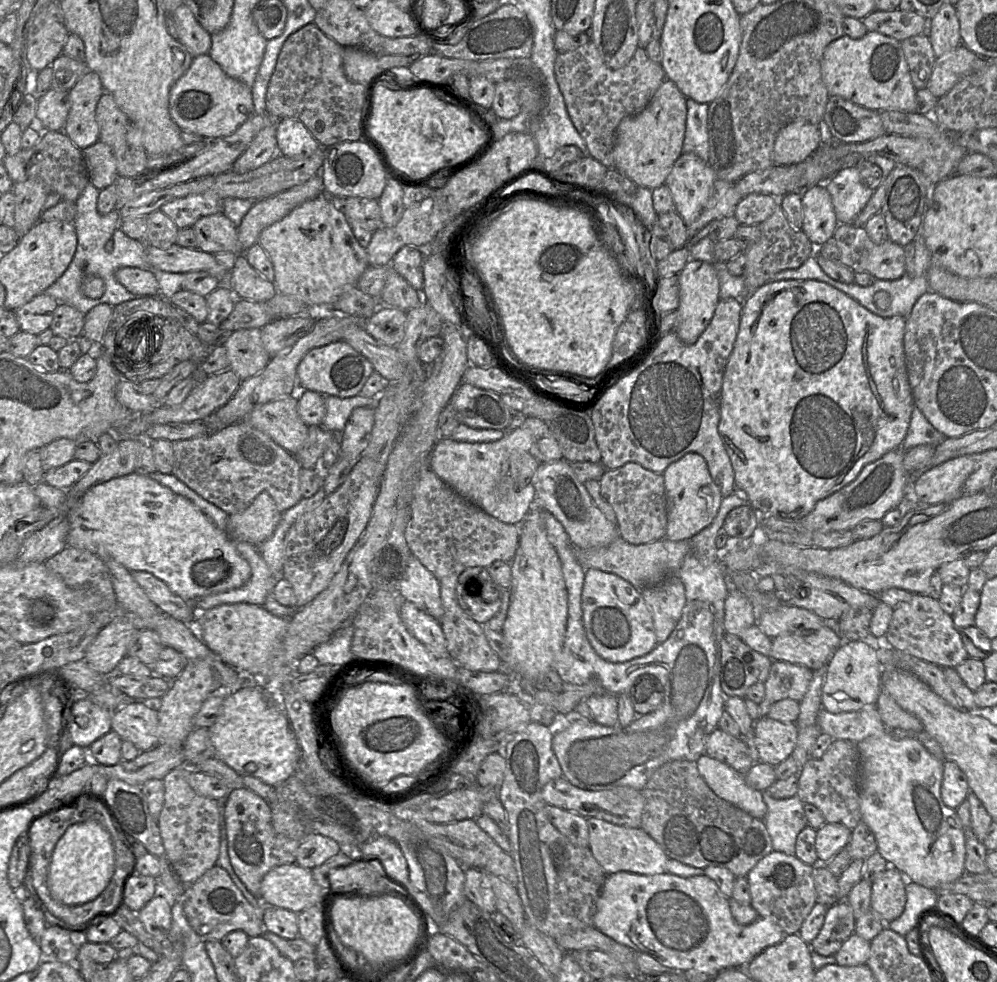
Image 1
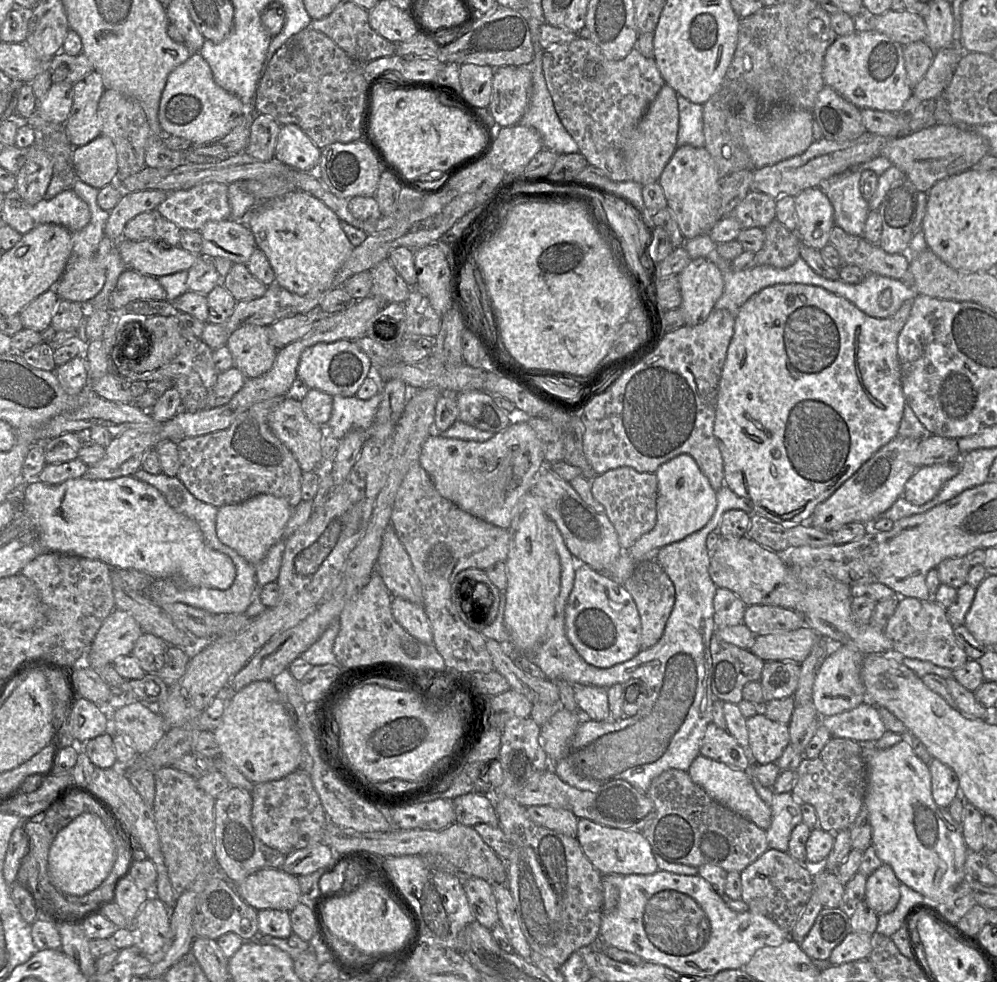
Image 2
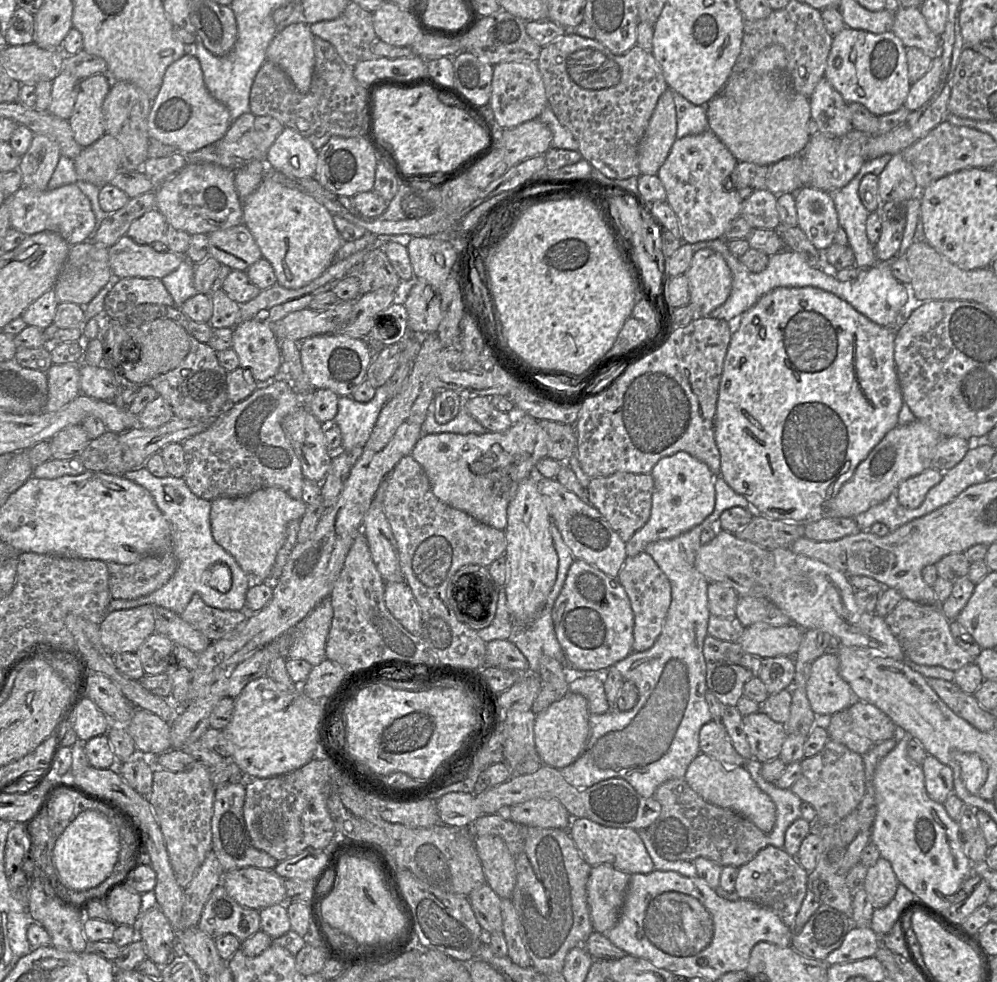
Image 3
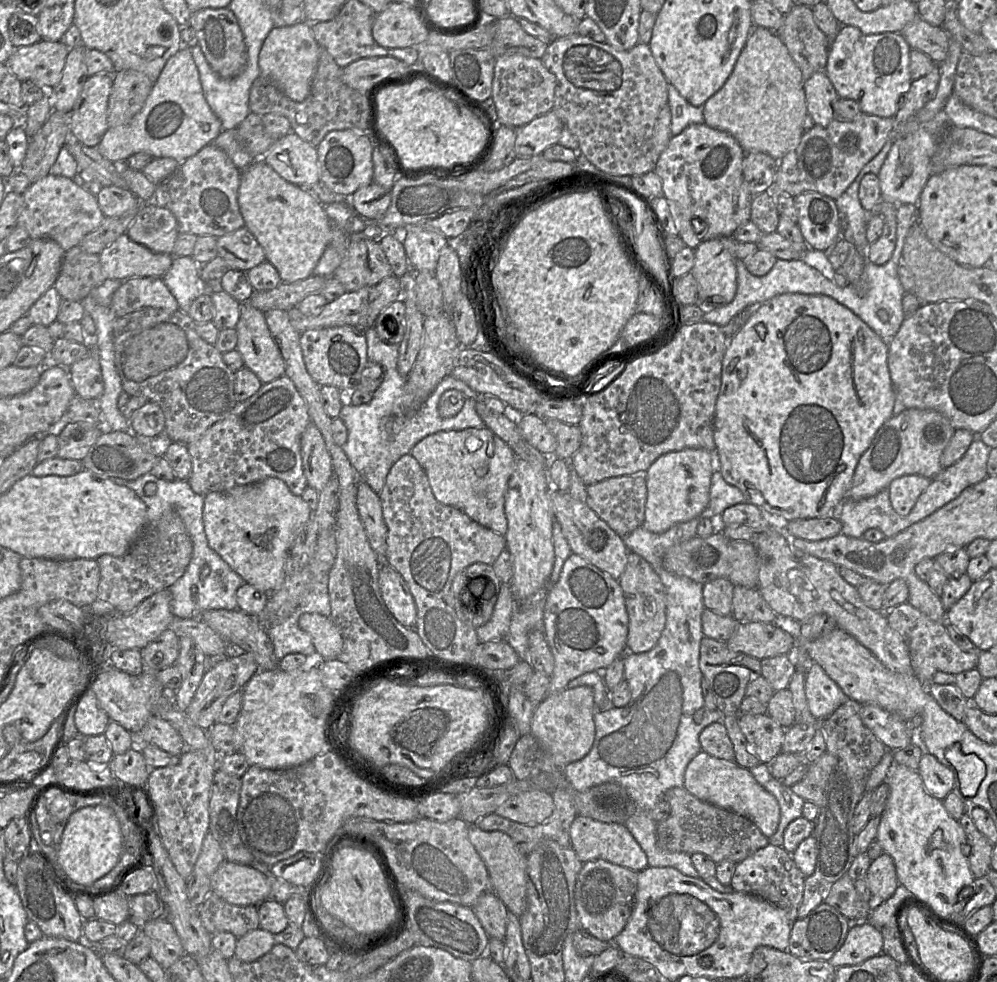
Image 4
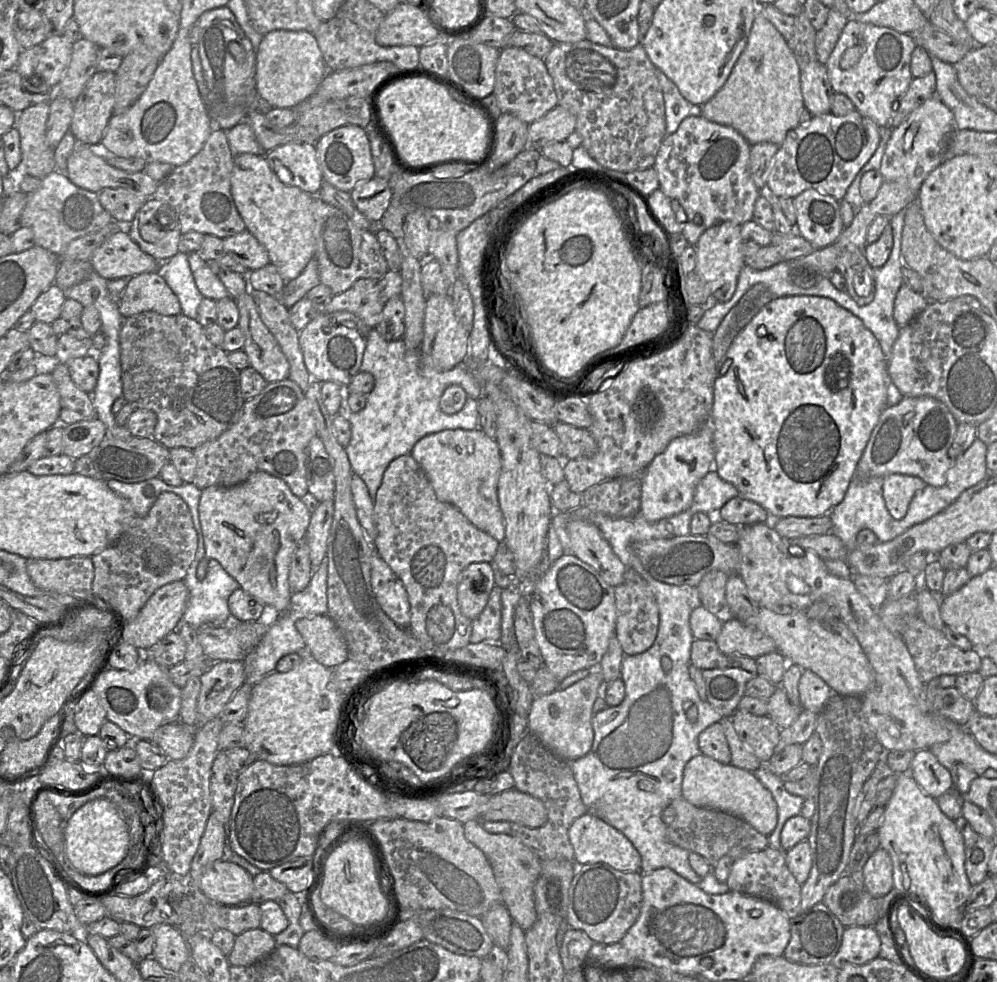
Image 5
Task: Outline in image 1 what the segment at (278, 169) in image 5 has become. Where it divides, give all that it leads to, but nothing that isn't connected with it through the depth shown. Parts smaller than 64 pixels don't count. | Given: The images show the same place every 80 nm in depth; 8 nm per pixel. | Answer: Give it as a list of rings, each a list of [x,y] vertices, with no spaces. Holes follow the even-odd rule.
[[[297,118],[276,120],[276,140],[280,154],[305,159],[319,149],[319,142]]]

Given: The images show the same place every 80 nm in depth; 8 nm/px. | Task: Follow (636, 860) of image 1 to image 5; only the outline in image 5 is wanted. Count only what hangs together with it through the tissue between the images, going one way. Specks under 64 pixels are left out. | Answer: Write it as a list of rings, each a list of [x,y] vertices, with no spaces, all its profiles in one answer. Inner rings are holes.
[[[586,812],[573,821],[568,830],[569,840],[575,853],[575,864],[585,865],[604,862],[616,870],[639,872],[641,856],[632,842],[619,830],[592,812]]]

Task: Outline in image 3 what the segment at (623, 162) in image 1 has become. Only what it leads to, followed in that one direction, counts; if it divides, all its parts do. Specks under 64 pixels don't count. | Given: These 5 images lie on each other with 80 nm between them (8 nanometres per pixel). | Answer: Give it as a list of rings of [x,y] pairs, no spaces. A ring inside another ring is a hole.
[[[668,87],[659,97],[639,144],[641,174],[657,175],[676,140],[676,109],[672,90]]]

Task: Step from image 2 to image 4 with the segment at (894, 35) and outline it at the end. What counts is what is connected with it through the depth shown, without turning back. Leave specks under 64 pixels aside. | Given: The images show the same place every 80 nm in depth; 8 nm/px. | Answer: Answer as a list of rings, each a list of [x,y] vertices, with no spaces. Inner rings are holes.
[[[918,15],[900,34],[911,49],[925,53],[935,64],[940,64],[946,59],[950,37],[942,27],[932,26]]]

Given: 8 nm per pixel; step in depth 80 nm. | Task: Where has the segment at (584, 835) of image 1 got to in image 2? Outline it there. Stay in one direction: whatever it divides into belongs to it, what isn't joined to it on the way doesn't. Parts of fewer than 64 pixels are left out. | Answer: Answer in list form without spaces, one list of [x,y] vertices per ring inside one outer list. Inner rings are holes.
[[[549,805],[526,807],[528,817],[535,823],[567,836],[576,837],[579,818],[571,811]]]

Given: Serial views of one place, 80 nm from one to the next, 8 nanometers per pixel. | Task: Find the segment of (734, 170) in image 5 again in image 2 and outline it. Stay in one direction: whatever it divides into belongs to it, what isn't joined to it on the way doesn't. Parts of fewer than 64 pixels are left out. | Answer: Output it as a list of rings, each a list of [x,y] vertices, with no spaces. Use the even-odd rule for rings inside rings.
[[[683,145],[677,147],[664,167],[658,183],[684,238],[692,239],[708,234],[721,217],[721,198],[719,180],[721,172],[705,147]]]

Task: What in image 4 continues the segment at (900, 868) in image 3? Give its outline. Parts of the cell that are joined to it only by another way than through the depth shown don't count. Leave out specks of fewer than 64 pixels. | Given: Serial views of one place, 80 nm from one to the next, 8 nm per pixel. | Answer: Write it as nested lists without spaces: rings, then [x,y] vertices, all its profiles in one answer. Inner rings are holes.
[[[892,762],[886,780],[889,794],[880,816],[876,840],[883,852],[893,859],[899,885],[904,886],[914,897],[930,904],[937,913],[952,916],[958,912],[958,902],[973,894],[974,876],[969,867],[966,837],[959,822],[953,819],[943,806],[943,802],[931,796],[924,788],[917,770]]]

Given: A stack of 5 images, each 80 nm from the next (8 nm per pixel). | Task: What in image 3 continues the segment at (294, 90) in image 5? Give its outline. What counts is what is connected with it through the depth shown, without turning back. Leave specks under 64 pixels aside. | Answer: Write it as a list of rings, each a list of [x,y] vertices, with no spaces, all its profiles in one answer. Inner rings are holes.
[[[294,23],[277,32],[267,47],[266,61],[280,67],[300,93],[307,93],[315,65],[314,36],[309,25]]]

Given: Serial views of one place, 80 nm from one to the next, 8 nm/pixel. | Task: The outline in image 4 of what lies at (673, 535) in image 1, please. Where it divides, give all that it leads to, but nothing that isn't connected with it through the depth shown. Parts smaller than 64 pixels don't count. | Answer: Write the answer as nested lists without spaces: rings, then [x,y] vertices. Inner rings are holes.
[[[715,448],[715,453],[710,453],[703,449],[683,449],[680,451],[668,452],[658,457],[645,473],[646,485],[647,485],[647,500],[645,507],[645,519],[642,526],[650,532],[663,533],[677,523],[687,522],[692,520],[693,518],[699,517],[709,503],[711,477],[713,472],[717,470],[715,460],[716,460],[716,448]]]

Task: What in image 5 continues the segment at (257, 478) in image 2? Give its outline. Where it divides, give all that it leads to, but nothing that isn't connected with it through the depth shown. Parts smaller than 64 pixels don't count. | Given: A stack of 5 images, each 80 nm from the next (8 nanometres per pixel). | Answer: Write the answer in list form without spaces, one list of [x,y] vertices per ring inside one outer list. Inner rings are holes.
[[[289,378],[267,383],[254,398],[245,402],[239,420],[217,438],[193,449],[197,466],[193,484],[204,489],[210,486],[233,486],[245,481],[256,471],[265,471],[282,479],[298,498],[308,492],[305,468],[305,447],[317,435],[315,417],[308,399],[300,387]]]

